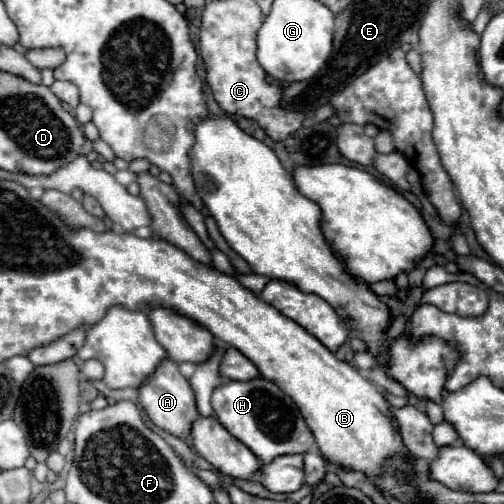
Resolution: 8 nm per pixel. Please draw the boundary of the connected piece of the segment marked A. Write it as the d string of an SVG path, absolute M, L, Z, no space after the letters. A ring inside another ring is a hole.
M163 359L157 365L155 373L151 377L147 377L145 383L141 383L139 405L143 407L143 411L149 415L149 419L157 427L161 427L181 439L189 437L189 421L193 421L193 417L199 417L197 407L193 405L193 389L189 389L189 381L179 373L179 365L171 359Z

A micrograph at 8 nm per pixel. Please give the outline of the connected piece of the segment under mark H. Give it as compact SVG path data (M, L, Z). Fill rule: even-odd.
M255 377L251 381L225 381L213 391L211 405L223 427L237 437L241 443L245 443L253 455L261 463L269 463L279 455L295 455L295 453L307 453L311 449L313 433L309 433L309 427L305 425L305 419L301 417L297 405L293 405L289 397L289 421L287 421L287 397L267 381L265 377Z

